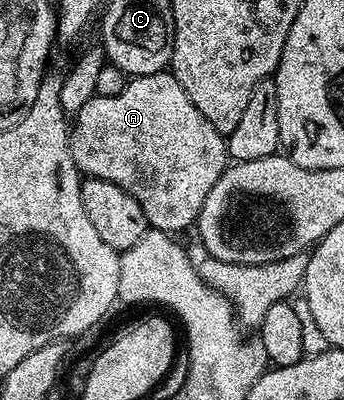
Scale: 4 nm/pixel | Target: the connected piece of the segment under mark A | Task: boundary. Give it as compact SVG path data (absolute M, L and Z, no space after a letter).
M169 71L127 80L124 91L120 91L120 95L108 95L107 97L95 95L91 101L84 103L84 107L80 107L80 111L72 121L70 150L79 174L104 179L108 183L116 183L116 187L124 187L124 191L128 191L128 195L132 195L132 199L136 199L136 203L140 203L146 216L147 226L171 235L179 235L178 233L184 232L189 225L191 228L197 222L198 212L204 207L204 199L208 199L208 191L212 191L212 187L216 187L216 179L220 179L220 175L226 170L228 164L226 137L220 131L216 131L216 127L212 127L212 123L208 123L208 119L204 119L204 115L200 115L200 111L196 111L196 103L192 103L192 99L188 99L188 91L184 91L184 87L180 87L178 80Z

